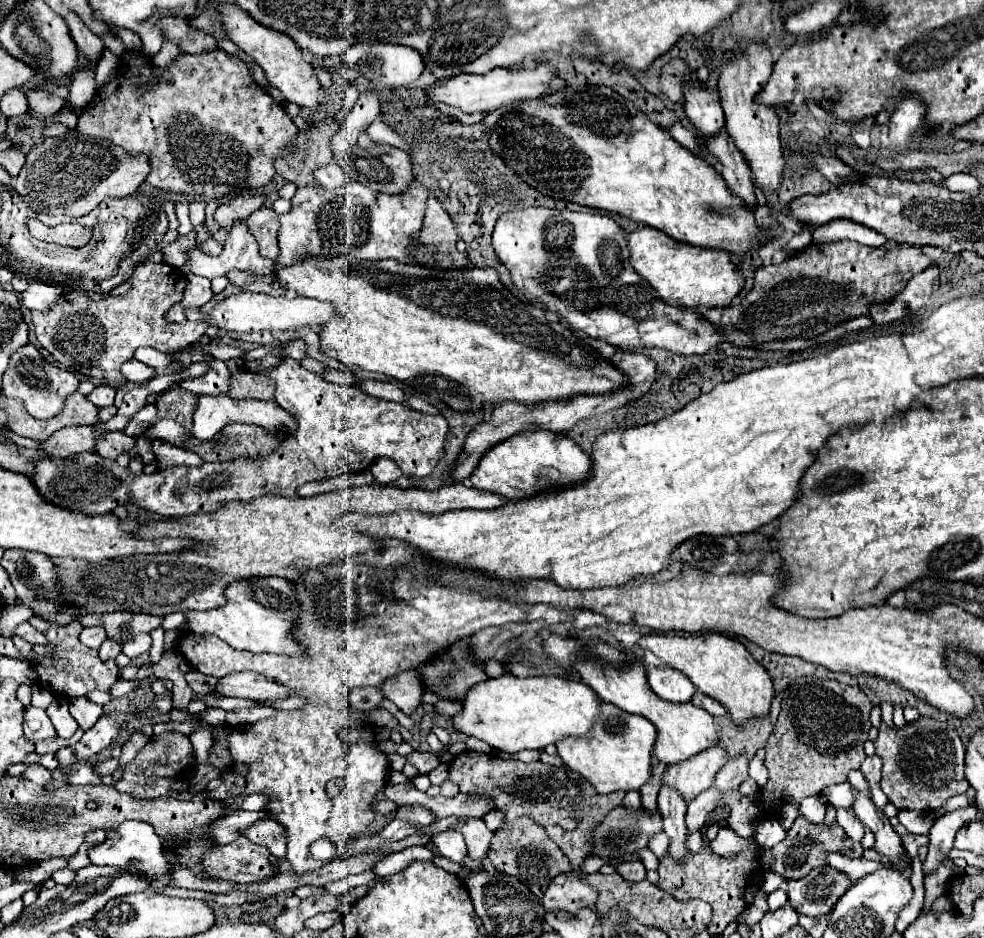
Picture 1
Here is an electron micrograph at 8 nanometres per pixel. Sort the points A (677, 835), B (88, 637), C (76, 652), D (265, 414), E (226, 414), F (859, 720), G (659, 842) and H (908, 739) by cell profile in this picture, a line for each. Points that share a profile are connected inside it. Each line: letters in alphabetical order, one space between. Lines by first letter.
A
B
C
D E
F
G
H

